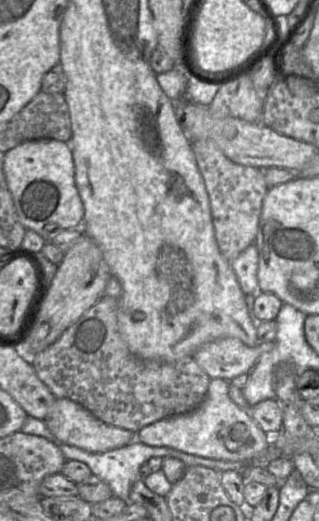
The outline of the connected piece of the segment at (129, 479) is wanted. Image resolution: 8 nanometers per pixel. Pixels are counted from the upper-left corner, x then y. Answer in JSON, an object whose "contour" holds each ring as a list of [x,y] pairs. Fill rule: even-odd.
{"contour":[[[27,416],[20,432],[26,434],[32,434],[36,436],[41,436],[54,443],[63,453],[66,460],[78,460],[84,462],[91,470],[92,474],[99,477],[101,480],[106,482],[111,488],[113,495],[118,497],[127,503],[131,503],[129,501],[129,493],[131,486],[138,480],[141,479],[141,475],[139,469],[142,464],[147,463],[147,461],[153,456],[157,457],[170,457],[181,460],[187,467],[189,466],[204,466],[207,468],[211,468],[218,473],[222,473],[227,470],[234,470],[240,473],[247,466],[256,466],[266,468],[270,461],[277,459],[282,456],[281,450],[270,440],[267,448],[263,453],[253,458],[249,462],[233,462],[227,460],[219,460],[219,459],[210,459],[204,458],[201,456],[185,453],[170,447],[158,447],[158,446],[149,446],[138,440],[134,440],[128,445],[109,450],[106,452],[94,453],[88,452],[76,446],[68,445],[63,443],[59,439],[57,439],[51,431],[47,428],[43,420],[34,418],[32,416]]]}

